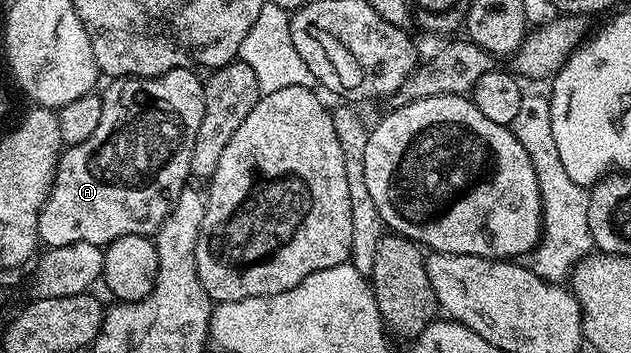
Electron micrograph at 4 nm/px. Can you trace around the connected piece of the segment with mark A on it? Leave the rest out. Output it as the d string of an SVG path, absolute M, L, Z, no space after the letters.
M179 67L151 77L116 77L102 91L102 121L86 141L71 144L56 166L52 192L38 217L40 242L45 248L90 241L104 247L127 235L155 236L192 173L194 141L204 116L204 79L195 70Z

